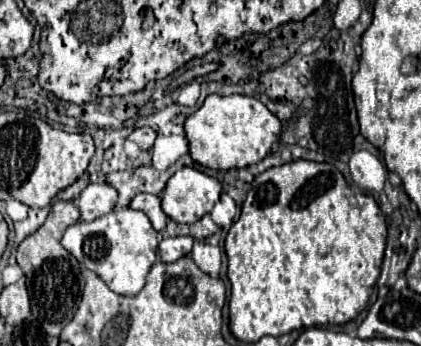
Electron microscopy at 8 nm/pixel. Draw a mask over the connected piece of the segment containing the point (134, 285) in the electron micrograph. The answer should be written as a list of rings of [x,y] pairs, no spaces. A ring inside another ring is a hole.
[[[126,208],[112,210],[106,216],[96,218],[94,222],[76,222],[72,224],[62,238],[62,246],[88,270],[96,272],[110,290],[122,296],[136,296],[144,284],[146,274],[156,262],[158,232],[154,232],[148,216],[144,212]]]

